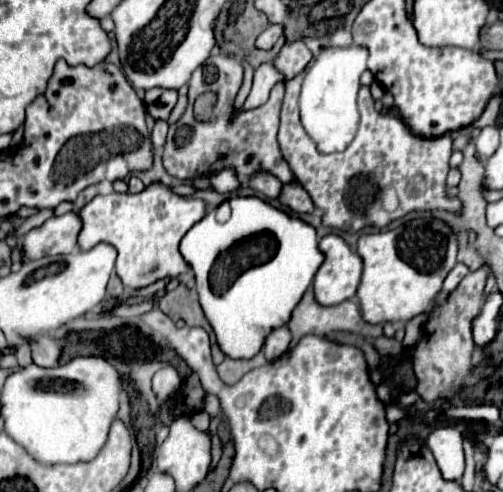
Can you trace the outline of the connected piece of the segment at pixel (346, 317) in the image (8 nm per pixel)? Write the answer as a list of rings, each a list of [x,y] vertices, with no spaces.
[[[311,288],[305,292],[305,298],[299,302],[297,310],[293,310],[293,318],[287,326],[293,334],[291,346],[295,346],[305,334],[327,336],[331,332],[357,332],[365,338],[383,336],[383,326],[363,322],[361,310],[353,300],[345,300],[335,306],[321,306],[313,298]]]

